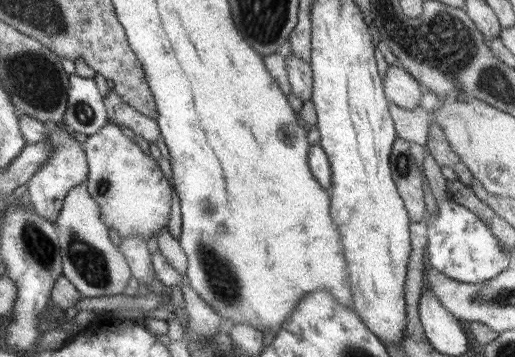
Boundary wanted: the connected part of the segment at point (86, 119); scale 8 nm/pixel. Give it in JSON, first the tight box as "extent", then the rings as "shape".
{"extent":[62,73,107,136],"shape":[[[75,73],[69,76],[69,83],[68,106],[62,124],[68,125],[74,132],[91,136],[107,124],[104,97],[97,89],[93,78],[83,78]]]}

